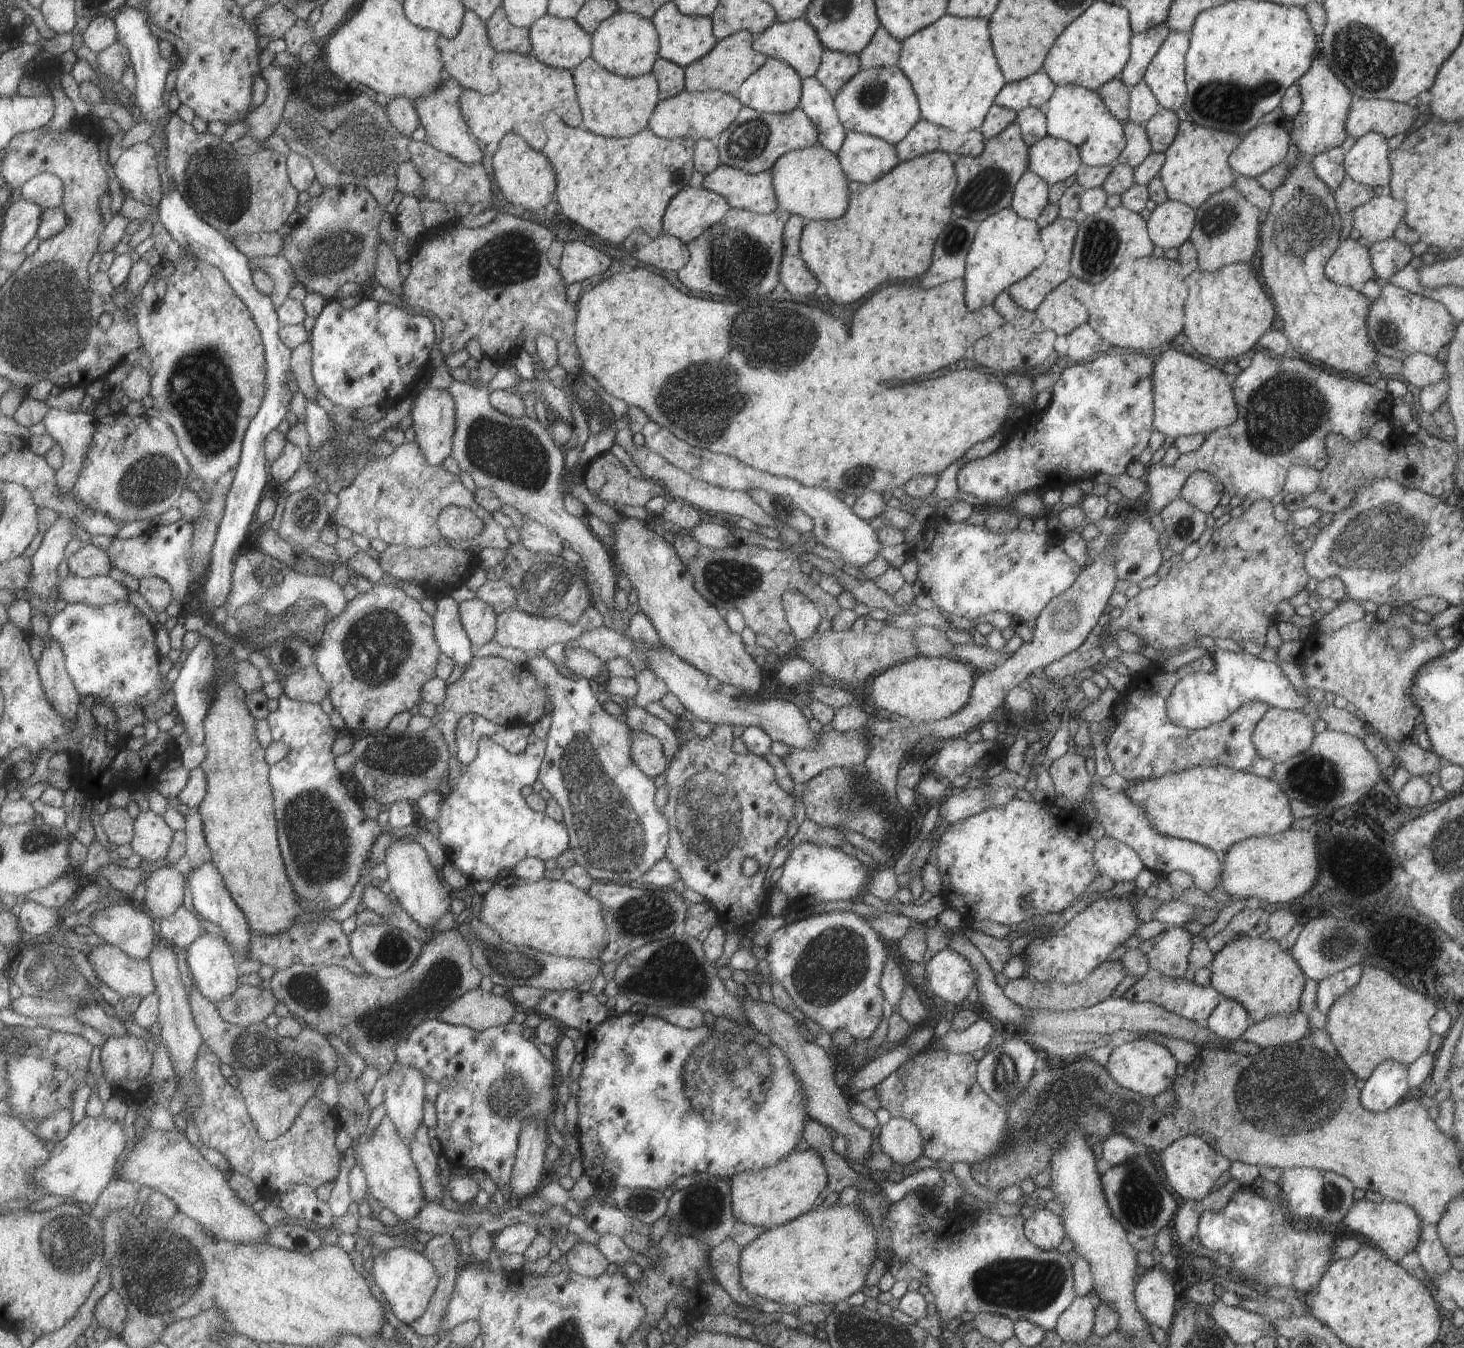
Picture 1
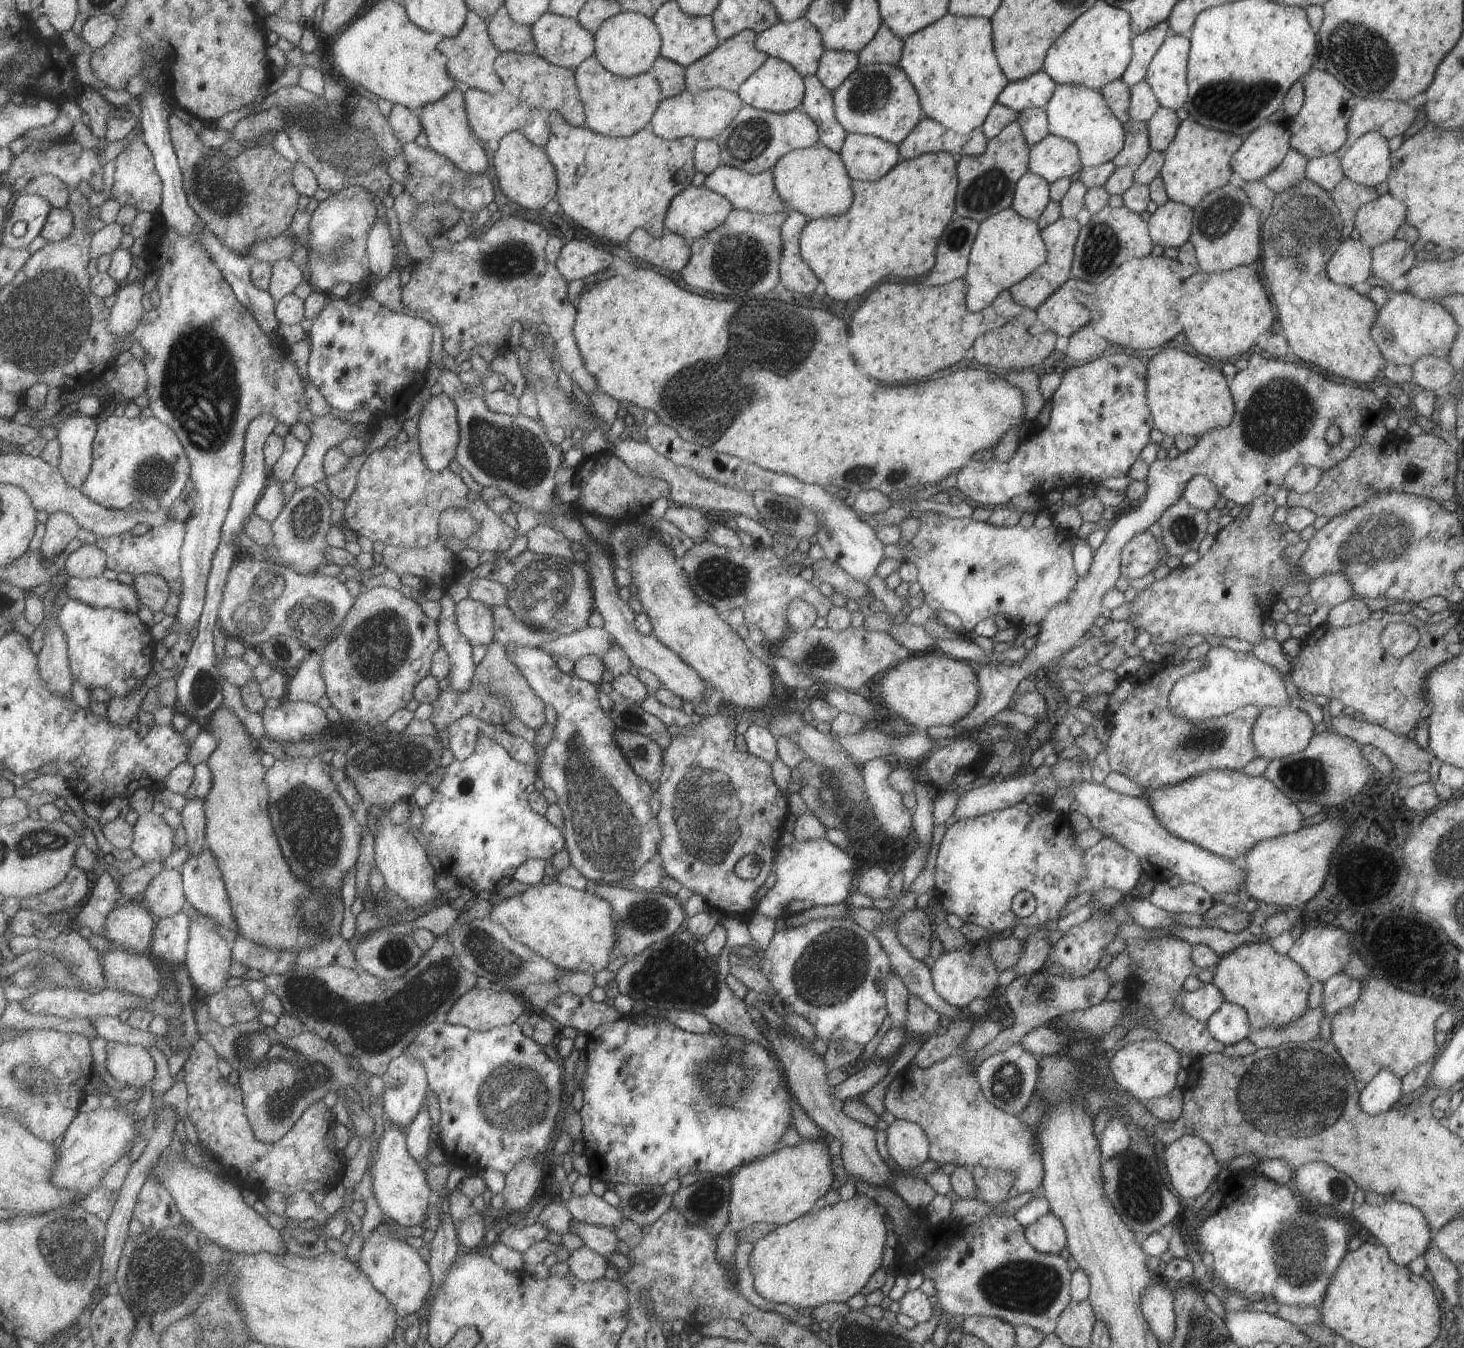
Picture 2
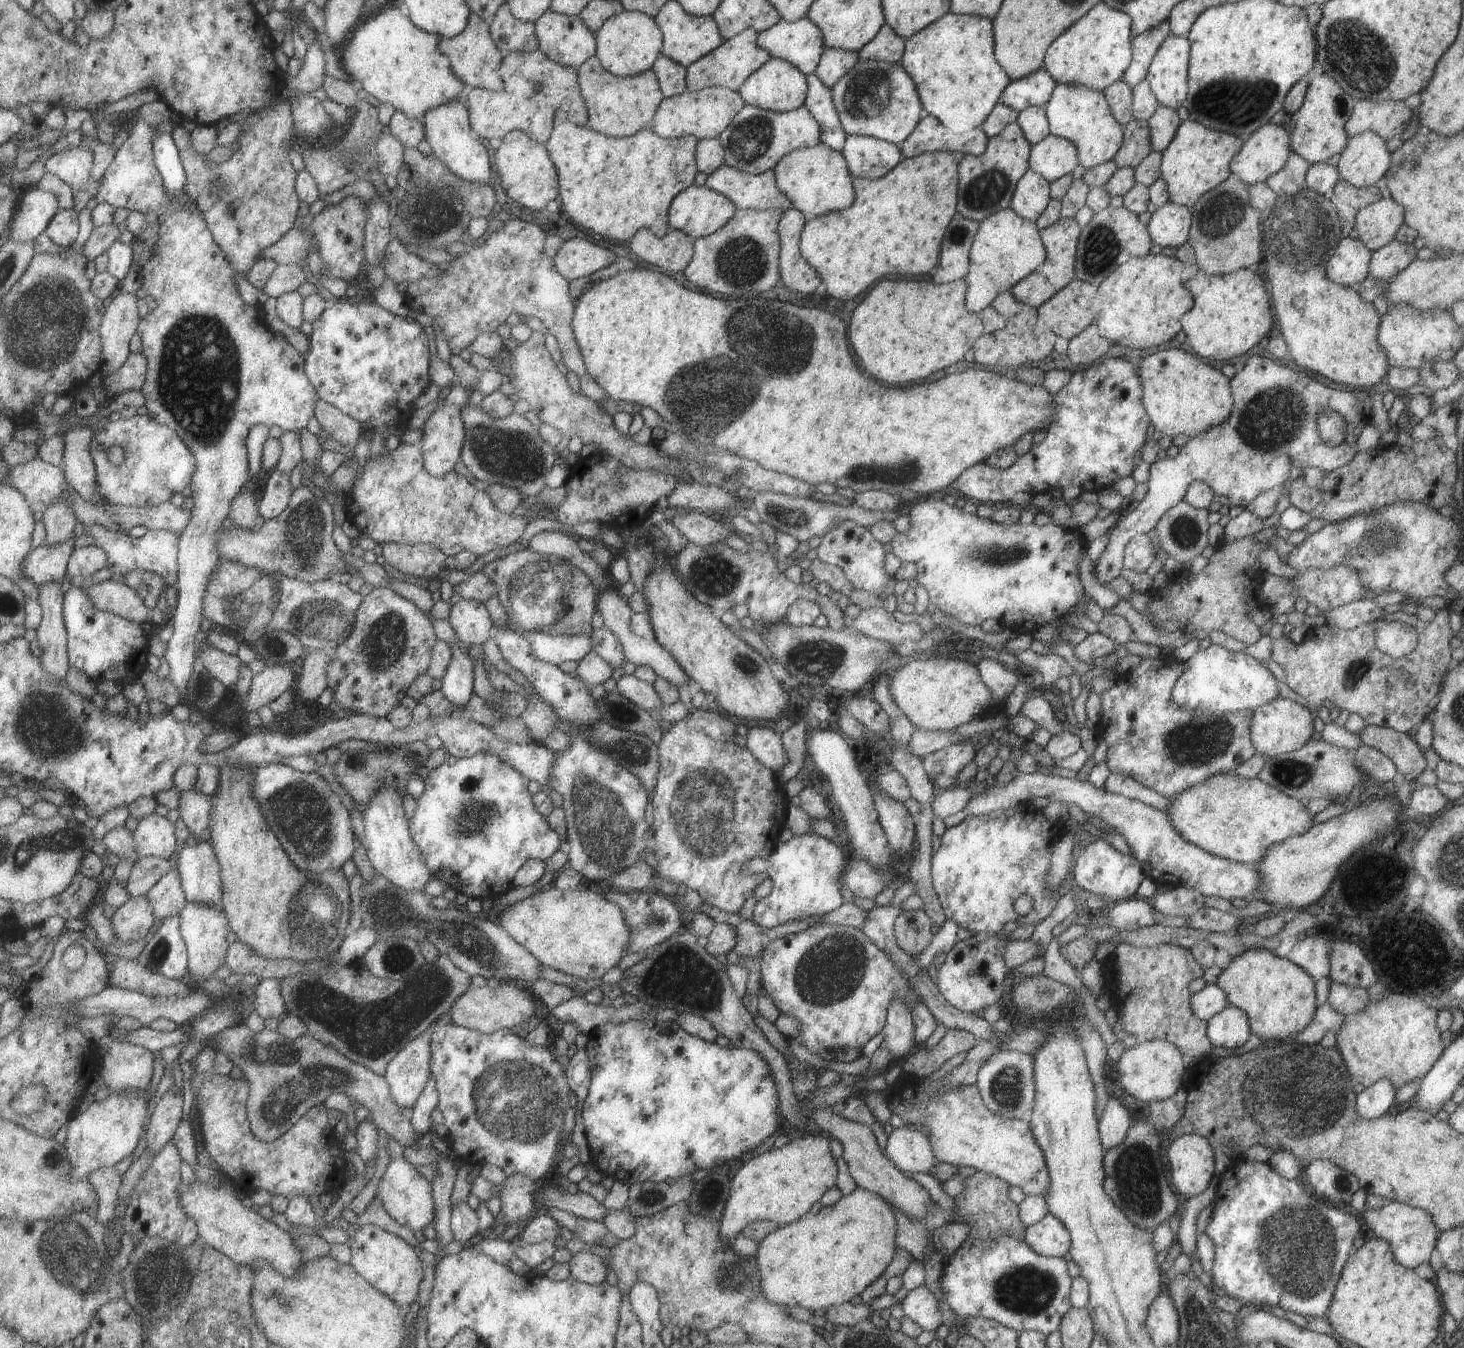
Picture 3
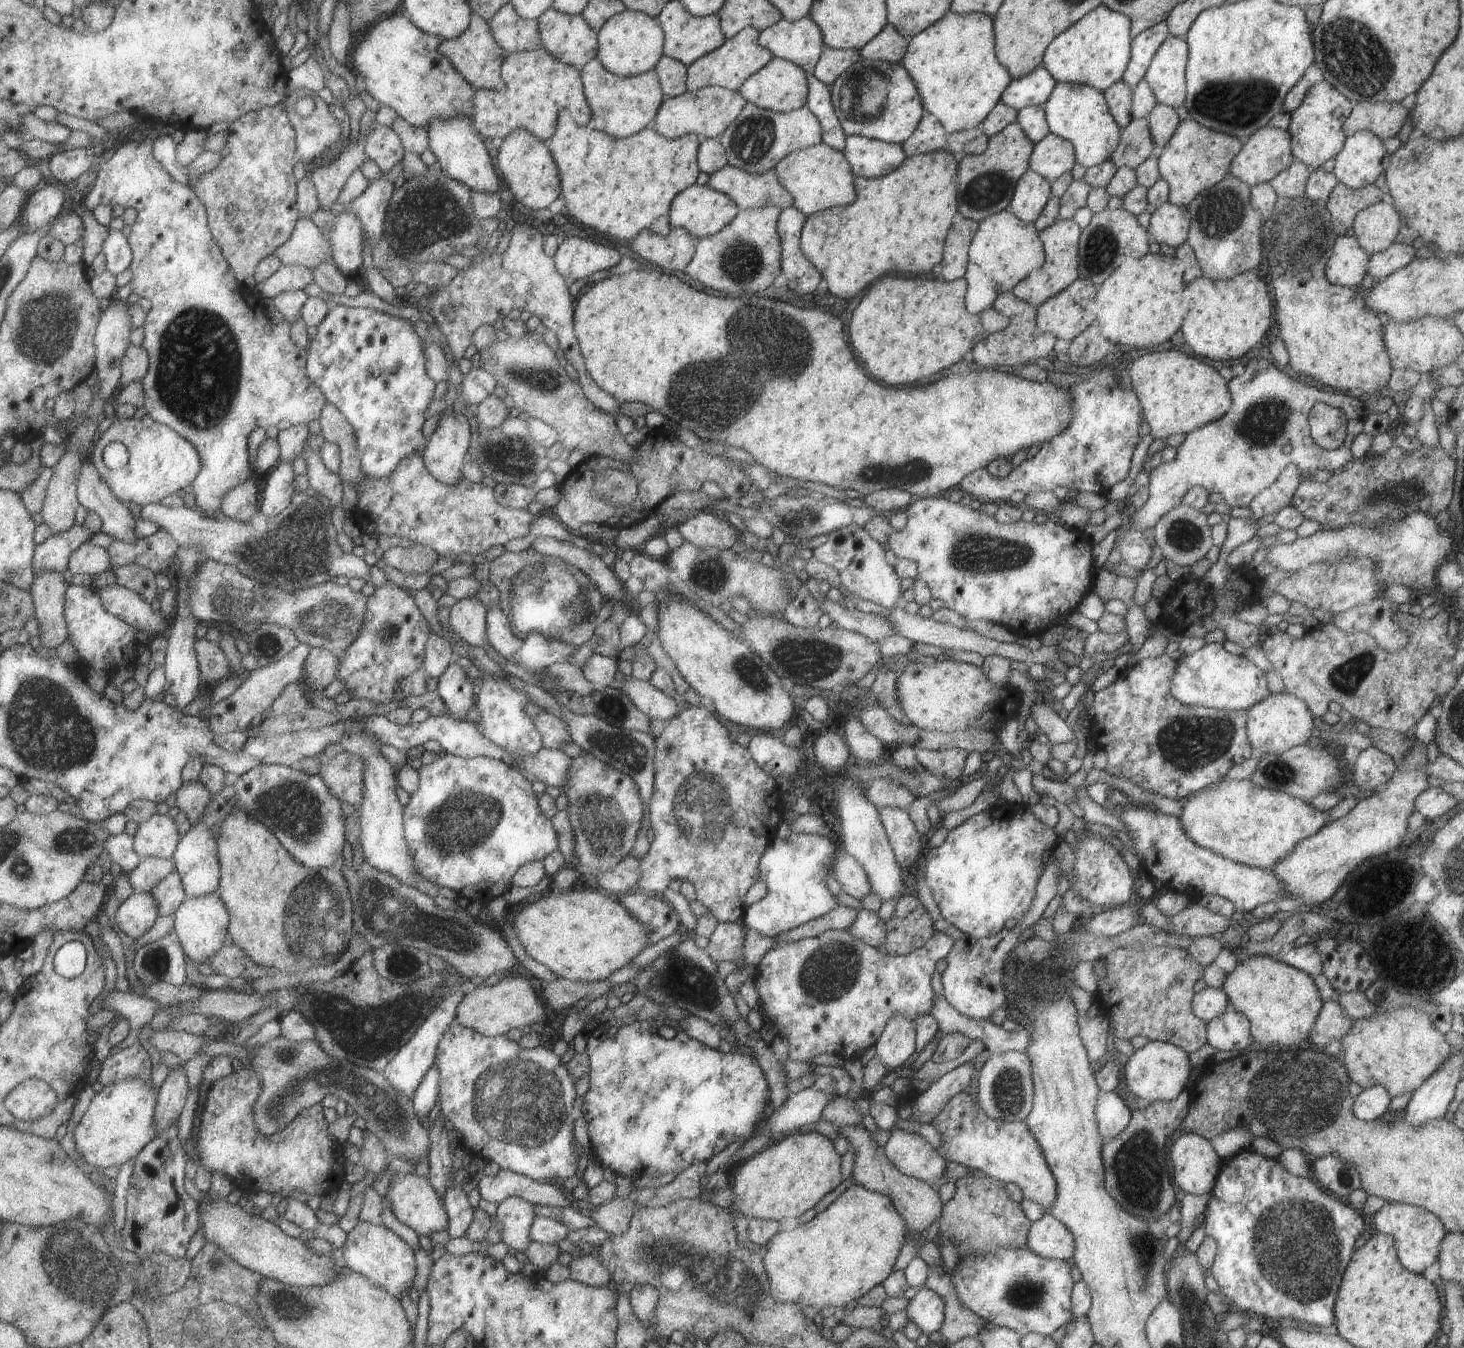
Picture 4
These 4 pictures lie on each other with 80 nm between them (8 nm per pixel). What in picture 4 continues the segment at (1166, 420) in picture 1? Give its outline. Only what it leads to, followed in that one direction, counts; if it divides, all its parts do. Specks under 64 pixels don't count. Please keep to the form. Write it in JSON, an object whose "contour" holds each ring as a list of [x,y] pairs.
{"contour":[[[1177,350],[1151,352],[1125,366],[1153,440],[1188,432],[1221,418],[1232,400],[1226,381],[1205,362]]]}

